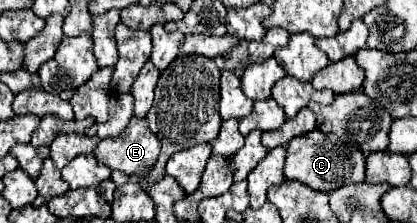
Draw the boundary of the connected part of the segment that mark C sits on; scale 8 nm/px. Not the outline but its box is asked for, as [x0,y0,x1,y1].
[284,130,366,192]

